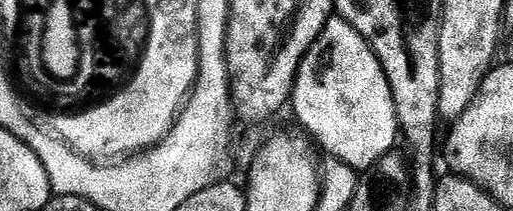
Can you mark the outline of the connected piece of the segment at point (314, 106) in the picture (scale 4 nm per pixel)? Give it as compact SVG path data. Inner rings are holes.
M331 16L324 24L318 39L302 58L298 75L294 81L292 107L294 114L302 124L303 131L315 143L322 145L322 150L335 162L342 162L356 172L363 172L369 166L379 165L380 159L394 149L400 138L400 127L396 116L396 104L388 76L380 64L373 48L366 43L364 36L352 28L344 19Z

